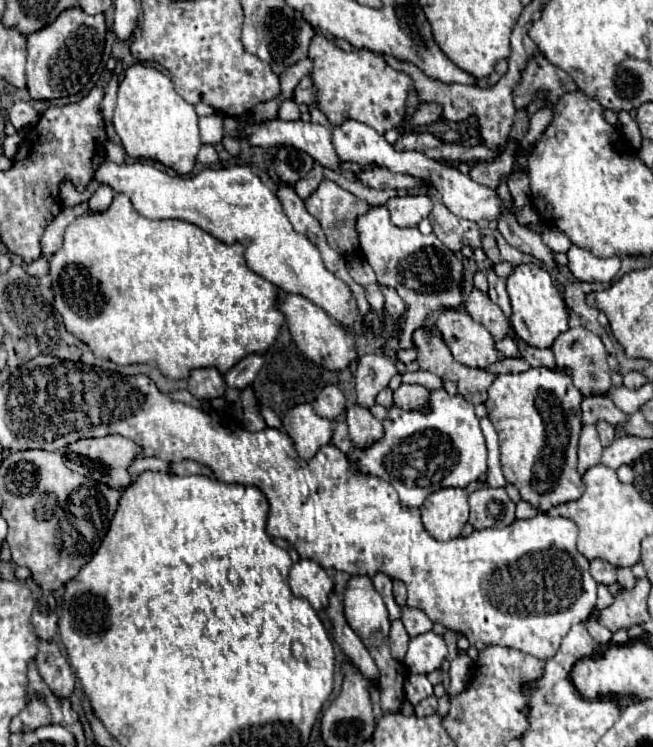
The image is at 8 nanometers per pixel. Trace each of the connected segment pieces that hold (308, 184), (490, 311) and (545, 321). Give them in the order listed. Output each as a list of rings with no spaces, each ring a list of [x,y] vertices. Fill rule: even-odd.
[[[316,162],[314,168],[310,170],[310,174],[308,174],[306,178],[302,178],[302,180],[298,180],[298,182],[294,184],[296,194],[298,194],[302,200],[306,200],[306,198],[308,198],[308,196],[318,188],[318,184],[320,184],[322,178],[324,178],[324,176],[322,176],[322,170],[324,170],[324,168]]]
[[[472,290],[470,296],[466,298],[466,312],[470,314],[470,318],[482,326],[486,326],[492,334],[494,340],[502,340],[508,332],[508,320],[504,318],[502,310],[490,302],[488,296],[484,296],[480,290]]]
[[[532,262],[514,266],[514,272],[506,280],[506,290],[512,302],[512,328],[526,344],[536,348],[550,348],[556,336],[568,330],[568,310],[564,298],[542,266]]]

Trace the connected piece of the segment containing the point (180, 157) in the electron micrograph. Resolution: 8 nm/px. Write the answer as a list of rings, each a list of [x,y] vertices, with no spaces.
[[[138,62],[126,68],[118,88],[112,124],[128,156],[158,160],[182,176],[192,172],[202,146],[198,116],[194,106],[176,94],[172,80],[154,66]]]

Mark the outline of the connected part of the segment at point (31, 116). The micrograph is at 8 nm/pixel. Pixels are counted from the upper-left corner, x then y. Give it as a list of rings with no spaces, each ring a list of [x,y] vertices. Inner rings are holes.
[[[16,102],[12,108],[10,108],[10,114],[8,114],[10,122],[14,124],[16,130],[24,128],[24,126],[32,126],[38,122],[38,112],[28,104],[28,102]]]

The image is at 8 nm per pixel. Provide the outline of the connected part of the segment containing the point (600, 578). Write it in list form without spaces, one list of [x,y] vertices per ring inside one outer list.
[[[600,558],[590,562],[590,574],[596,582],[602,582],[602,584],[614,584],[616,582],[616,568],[610,566],[610,562],[602,562]]]

